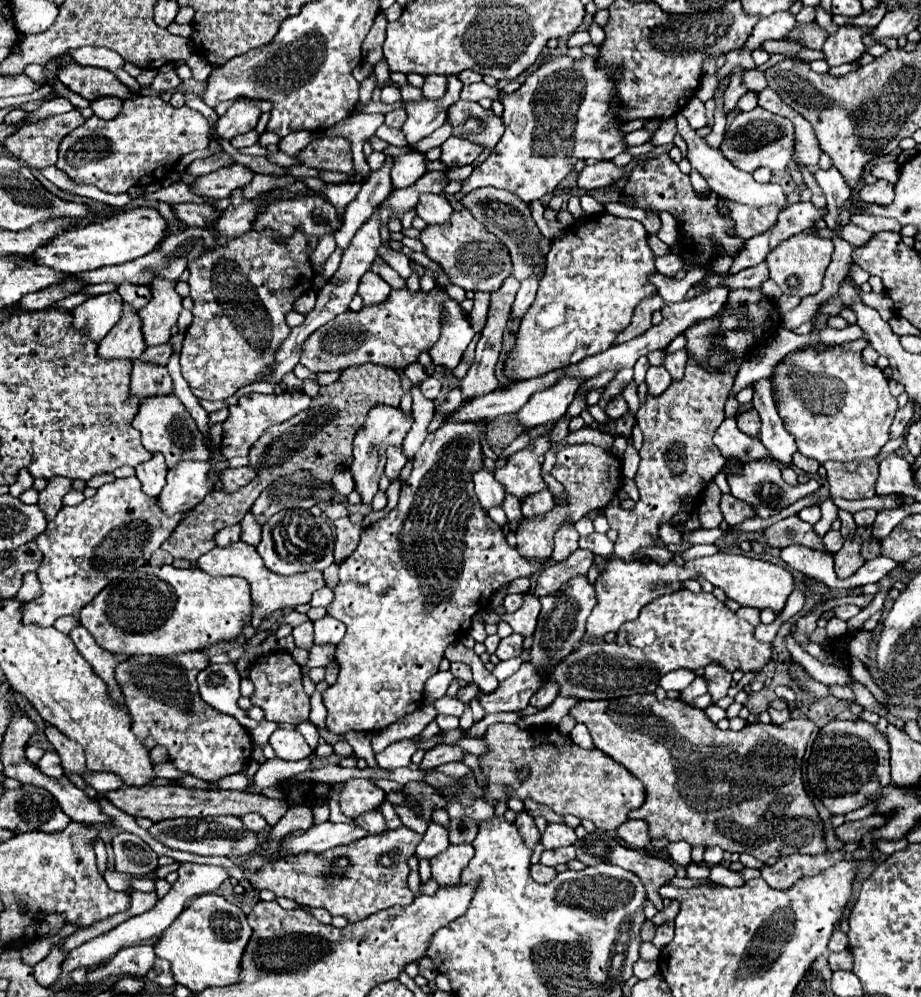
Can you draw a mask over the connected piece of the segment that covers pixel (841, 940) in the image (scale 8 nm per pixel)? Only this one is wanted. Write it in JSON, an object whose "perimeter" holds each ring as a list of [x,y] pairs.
{"perimeter":[[[834,930],[832,938],[830,938],[830,944],[828,944],[828,948],[830,948],[832,952],[846,950],[846,948],[848,948],[848,938],[846,938],[846,934],[842,934],[840,930]]]}

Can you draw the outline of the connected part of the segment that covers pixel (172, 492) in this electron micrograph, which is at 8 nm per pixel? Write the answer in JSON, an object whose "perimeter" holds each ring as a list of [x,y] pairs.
{"perimeter":[[[182,460],[168,470],[168,484],[160,494],[160,508],[168,514],[186,512],[200,504],[206,494],[212,492],[212,482],[208,480],[210,460]]]}

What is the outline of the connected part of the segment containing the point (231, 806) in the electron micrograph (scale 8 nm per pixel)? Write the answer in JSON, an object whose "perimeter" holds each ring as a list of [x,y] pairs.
{"perimeter":[[[140,786],[140,788],[118,788],[114,792],[104,794],[110,804],[120,808],[122,812],[134,816],[134,818],[150,818],[152,822],[172,820],[172,818],[206,818],[206,816],[244,816],[248,812],[256,812],[266,818],[270,826],[274,826],[288,810],[288,804],[284,800],[272,800],[262,794],[252,794],[246,790],[196,790],[196,788],[182,788],[182,786]]]}

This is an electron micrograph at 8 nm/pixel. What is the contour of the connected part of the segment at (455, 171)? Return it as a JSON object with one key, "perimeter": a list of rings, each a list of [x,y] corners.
{"perimeter":[[[466,165],[463,167],[449,168],[445,170],[444,173],[450,181],[457,181],[467,179],[471,175],[472,171],[472,165]]]}

